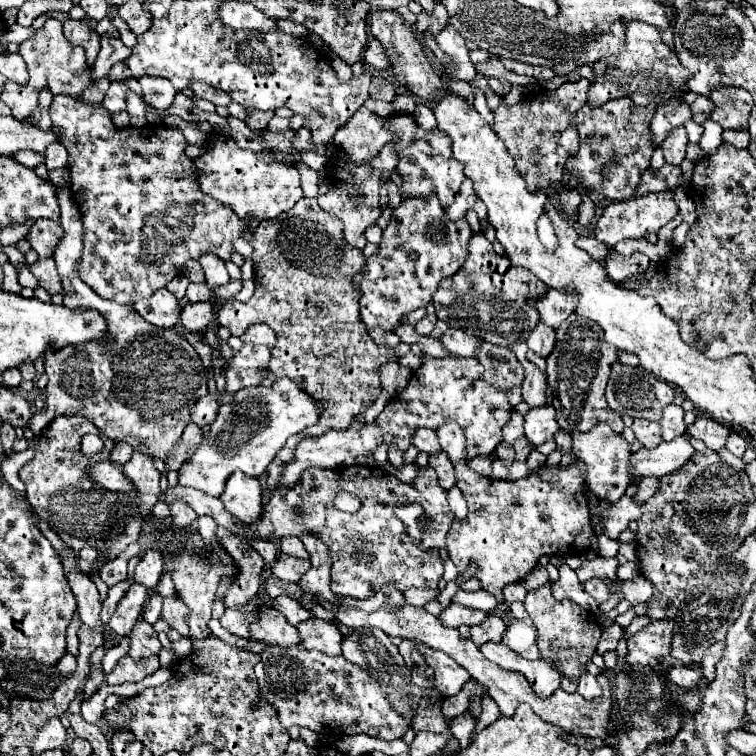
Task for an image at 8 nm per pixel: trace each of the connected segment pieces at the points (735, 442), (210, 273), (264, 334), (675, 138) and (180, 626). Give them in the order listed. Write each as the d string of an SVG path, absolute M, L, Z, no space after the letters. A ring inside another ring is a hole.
M732 432L730 436L728 436L728 442L726 442L728 446L728 450L734 454L734 456L742 456L744 452L746 452L746 448L748 448L748 440L740 434L740 432Z
M206 254L198 260L204 268L204 274L206 274L206 286L210 286L210 290L218 288L218 286L224 286L230 282L230 276L228 276L228 270L224 266L224 262L214 256L214 254Z
M254 324L240 338L242 338L242 342L264 344L268 348L274 348L274 342L276 342L276 334L274 334L274 330L268 324Z
M680 126L678 130L674 130L670 134L670 138L666 138L666 142L660 146L664 152L664 158L668 164L680 164L686 156L686 144L688 144L688 136L686 130Z
M180 596L164 598L162 620L166 620L182 636L188 636L188 616L190 616L190 608L184 604L184 600ZM166 604L168 604L168 608L166 608Z

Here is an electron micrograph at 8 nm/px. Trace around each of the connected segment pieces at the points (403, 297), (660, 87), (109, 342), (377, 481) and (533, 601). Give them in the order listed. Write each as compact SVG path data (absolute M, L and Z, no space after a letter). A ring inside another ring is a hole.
M438 198L402 200L400 206L392 210L378 250L366 260L364 270L352 278L360 292L360 320L364 326L368 330L382 328L392 332L408 312L424 308L432 300L438 282L464 266L470 236L468 222L464 218L458 222L448 220Z
M628 22L626 26L626 50L618 56L602 58L602 66L594 64L594 72L598 74L596 82L590 86L588 102L592 106L602 106L608 100L616 98L630 98L638 106L646 104L666 104L676 98L690 80L690 72L678 62L678 56L672 52L670 46L662 40L662 34L656 26L642 24L642 22ZM602 66L612 66L612 74L604 74Z
M58 188L58 204L62 210L60 224L64 228L64 236L58 242L54 250L54 260L58 266L58 274L64 288L64 304L68 308L94 308L100 314L104 314L108 322L108 334L104 342L86 342L82 346L66 346L66 350L50 350L46 354L46 374L50 378L46 386L46 418L54 416L84 416L94 426L98 426L110 440L114 442L126 442L130 446L136 446L138 442L146 442L150 448L150 454L158 458L166 458L170 450L180 442L184 428L190 422L190 406L206 396L206 370L202 366L200 356L196 350L174 330L150 326L150 322L142 320L142 316L132 306L122 306L110 300L100 298L90 286L86 286L78 278L78 264L82 258L82 216L80 210L72 198L72 192L68 188Z
M350 466L344 470L330 470L330 468L308 468L302 472L300 482L294 484L292 488L278 488L270 502L264 506L260 518L250 526L252 532L256 532L264 540L280 540L286 536L296 536L300 538L302 534L314 534L318 536L330 552L332 560L332 582L330 588L334 594L342 596L352 596L352 598L368 598L376 590L380 590L384 584L392 584L398 590L408 590L408 588L438 588L438 580L442 578L444 564L440 558L440 550L422 550L406 532L406 526L396 518L394 508L396 506L408 506L408 504L420 504L424 508L426 518L432 516L432 512L450 512L450 507L446 504L446 490L438 484L438 478L434 474L432 466L420 468L418 478L412 484L400 482L396 476L388 474L382 468L364 468L364 466ZM338 492L348 492L356 496L362 506L354 514L342 514L340 510L334 508L334 498Z
M544 584L536 590L530 590L524 600L526 612L532 622L538 626L538 648L540 648L540 658L546 658L554 662L554 666L562 674L562 690L566 692L576 692L578 678L586 670L586 664L590 662L592 654L596 652L596 644L600 640L600 626L588 610L580 608L572 600L562 600L558 602L552 596L552 584Z

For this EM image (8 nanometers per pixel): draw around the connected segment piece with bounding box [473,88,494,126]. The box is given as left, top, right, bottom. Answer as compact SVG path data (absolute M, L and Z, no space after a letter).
M474 88L474 108L478 113L482 116L482 118L486 121L488 126L494 126L494 114L487 107L485 94L482 91L478 91L480 89Z

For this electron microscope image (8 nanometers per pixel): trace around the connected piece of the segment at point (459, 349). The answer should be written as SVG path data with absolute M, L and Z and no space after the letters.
M448 328L446 334L442 336L442 344L450 350L452 356L462 356L462 358L472 358L474 352L478 350L478 346L482 344L480 338L466 334L464 330L456 330L456 328Z

